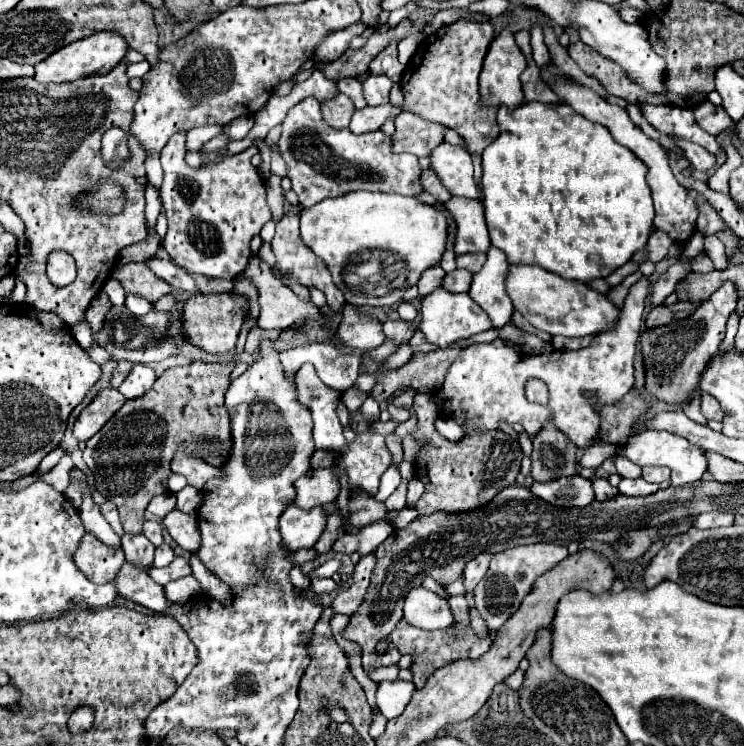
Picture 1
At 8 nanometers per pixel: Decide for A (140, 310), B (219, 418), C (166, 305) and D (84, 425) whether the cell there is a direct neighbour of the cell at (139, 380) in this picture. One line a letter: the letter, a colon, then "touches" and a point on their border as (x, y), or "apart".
A: apart
B: touches (143, 393)
C: apart
D: touches (121, 393)

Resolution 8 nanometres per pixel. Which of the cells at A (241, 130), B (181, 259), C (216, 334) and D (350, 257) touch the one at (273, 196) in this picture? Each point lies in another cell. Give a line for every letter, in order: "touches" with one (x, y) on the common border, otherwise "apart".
A: apart
B: touches (266, 200)
C: apart
D: apart

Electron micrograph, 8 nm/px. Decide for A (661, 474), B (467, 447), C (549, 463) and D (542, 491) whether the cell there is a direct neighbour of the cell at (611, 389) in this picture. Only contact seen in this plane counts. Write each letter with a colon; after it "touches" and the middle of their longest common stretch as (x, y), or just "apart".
A: apart
B: touches (479, 433)
C: touches (559, 432)
D: apart

